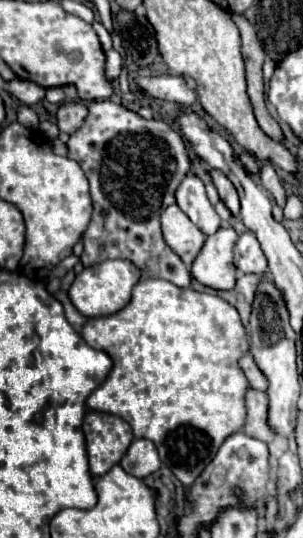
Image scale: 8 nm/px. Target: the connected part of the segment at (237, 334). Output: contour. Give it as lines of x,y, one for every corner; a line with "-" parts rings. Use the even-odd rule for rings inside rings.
142,278
122,310
110,316
90,318
80,334
92,348
104,350
114,362
108,378
88,396
86,404
96,412
110,412
126,420
132,426
134,438
152,440
162,464
190,490
220,444
244,426
244,392
248,390
248,382
238,368
238,358
248,352
248,342
236,308
212,294
178,288
160,278

